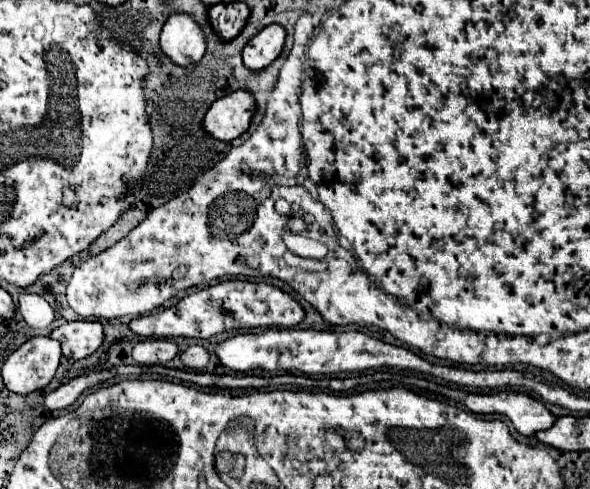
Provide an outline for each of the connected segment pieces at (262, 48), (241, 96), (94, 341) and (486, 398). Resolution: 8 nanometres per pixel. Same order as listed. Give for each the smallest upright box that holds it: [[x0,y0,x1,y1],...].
[[244,24,286,70],[204,90,256,142],[50,320,104,360],[462,392,556,436]]

